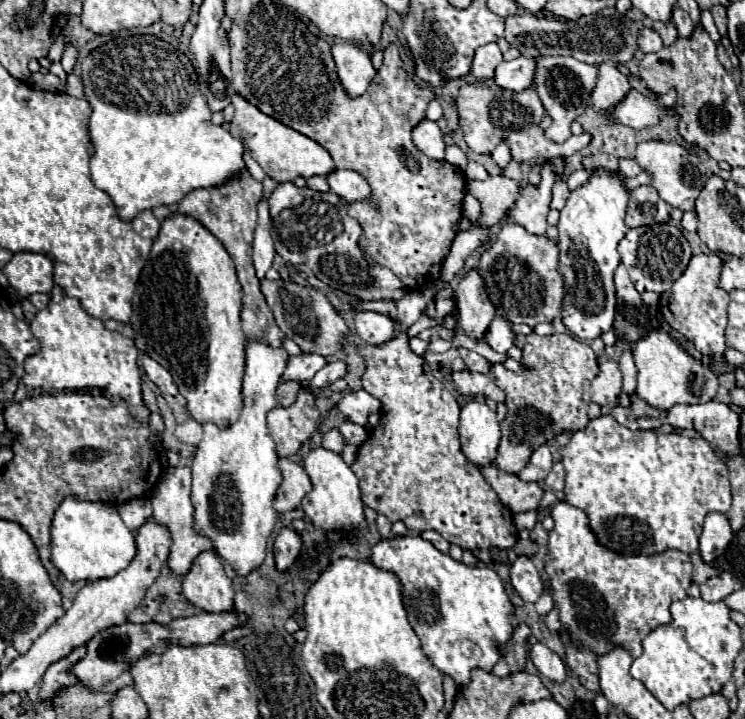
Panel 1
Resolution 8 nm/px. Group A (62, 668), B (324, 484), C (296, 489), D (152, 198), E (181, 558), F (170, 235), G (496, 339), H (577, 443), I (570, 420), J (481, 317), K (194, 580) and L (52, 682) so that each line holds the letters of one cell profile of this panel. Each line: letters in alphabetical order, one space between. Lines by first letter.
A L
B
C
D
E
F
G
H
I
J
K

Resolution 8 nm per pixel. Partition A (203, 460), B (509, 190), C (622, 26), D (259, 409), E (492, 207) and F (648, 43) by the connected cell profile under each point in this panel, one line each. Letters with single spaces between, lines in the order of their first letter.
A D
B E
C
F

